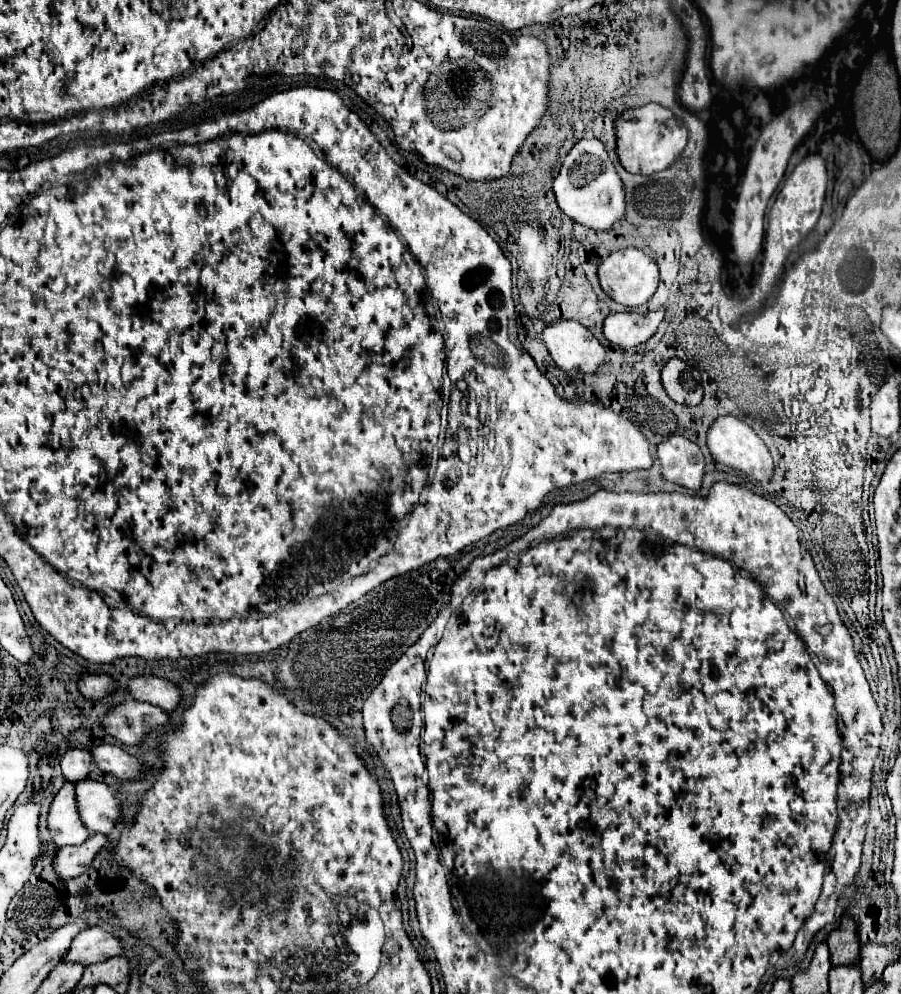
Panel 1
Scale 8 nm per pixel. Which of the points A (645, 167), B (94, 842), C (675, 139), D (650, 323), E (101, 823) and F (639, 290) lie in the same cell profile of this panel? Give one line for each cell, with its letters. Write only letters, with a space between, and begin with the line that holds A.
A C
B
D
E
F

